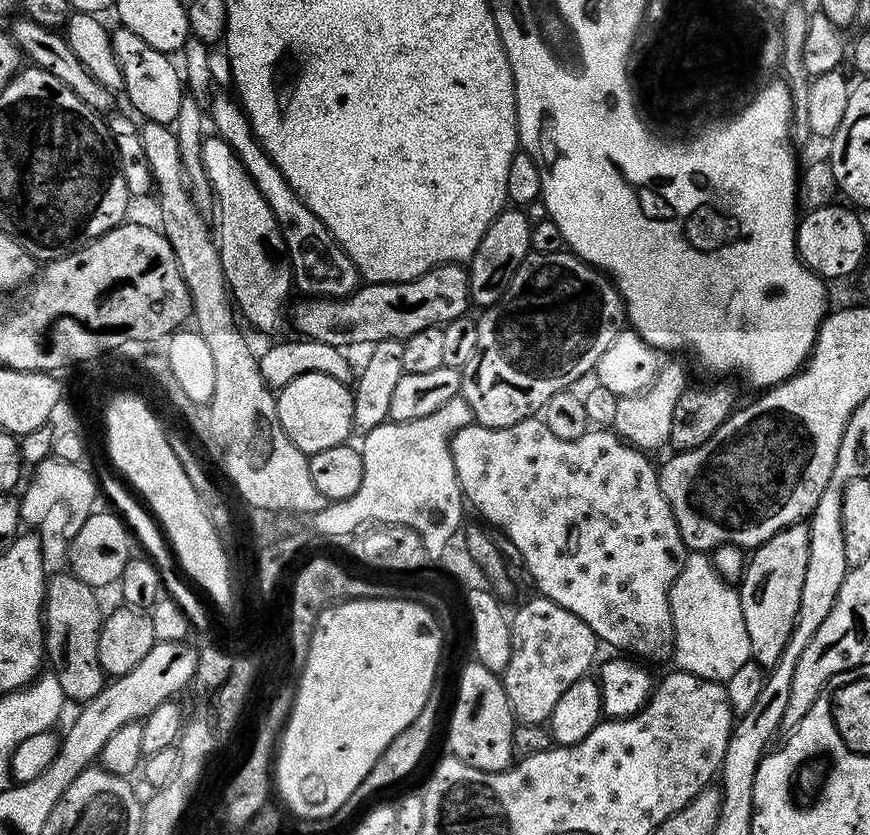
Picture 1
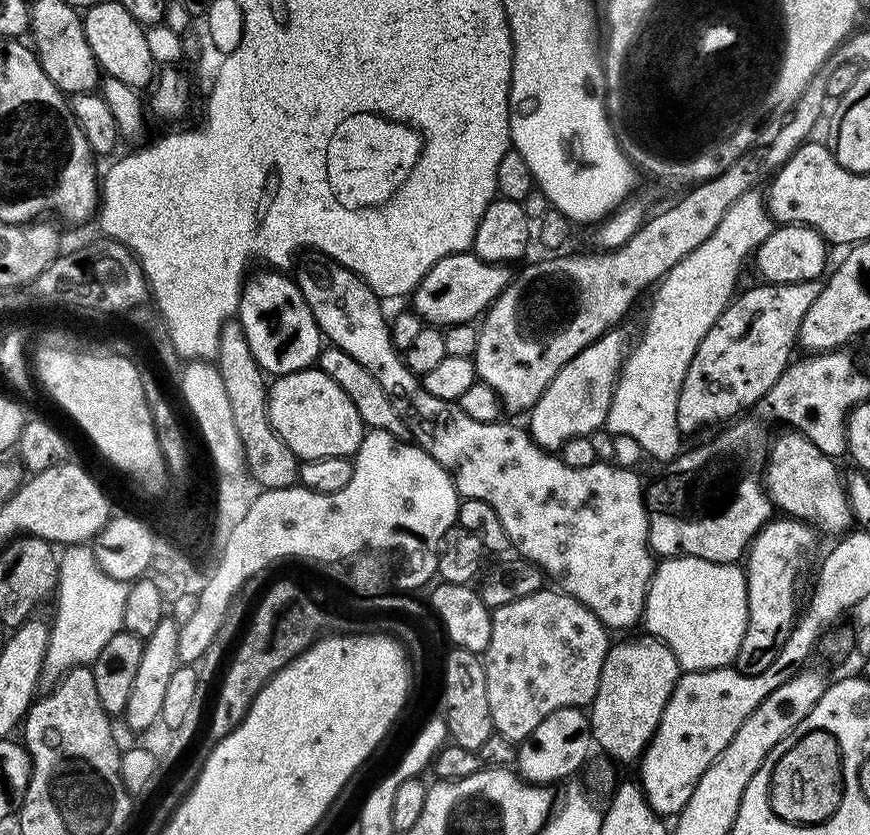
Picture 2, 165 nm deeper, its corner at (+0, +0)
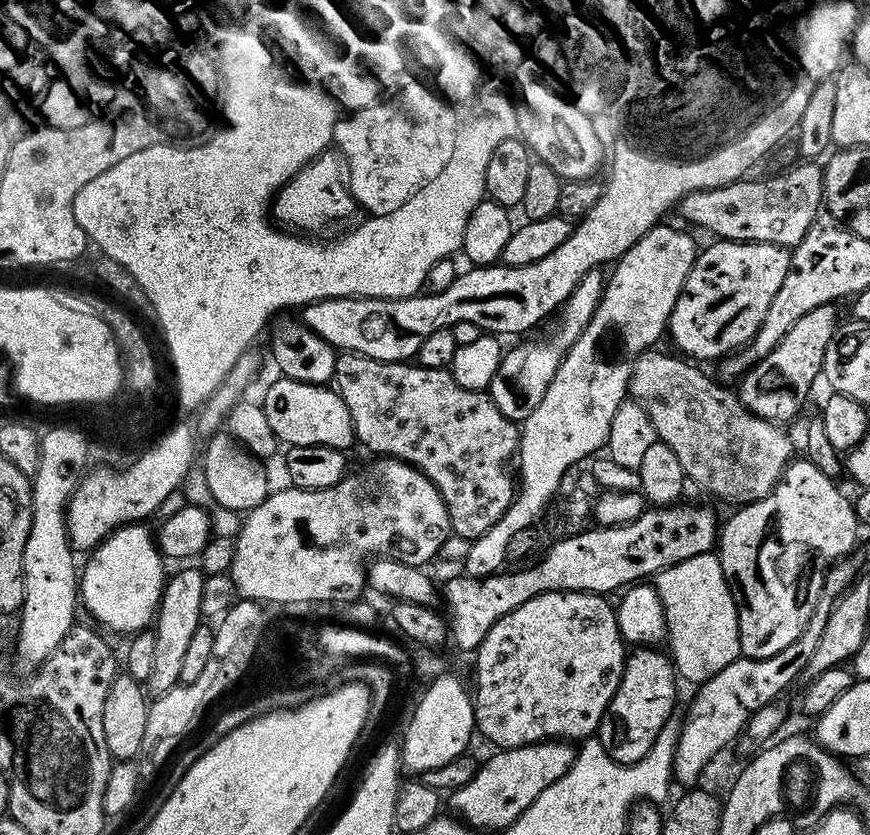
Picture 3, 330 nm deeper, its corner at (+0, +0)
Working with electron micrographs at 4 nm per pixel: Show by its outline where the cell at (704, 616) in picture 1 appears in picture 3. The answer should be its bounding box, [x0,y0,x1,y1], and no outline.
[654,551,740,686]

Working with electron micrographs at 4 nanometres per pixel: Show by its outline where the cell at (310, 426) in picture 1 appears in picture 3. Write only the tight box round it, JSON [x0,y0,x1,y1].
[262,378,356,450]

